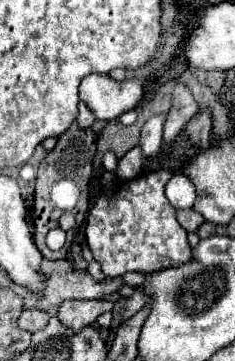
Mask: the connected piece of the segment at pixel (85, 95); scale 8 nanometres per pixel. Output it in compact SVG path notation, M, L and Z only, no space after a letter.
M86 75L80 83L80 101L84 101L96 119L112 121L122 113L136 109L144 95L140 79L114 81L108 75Z

